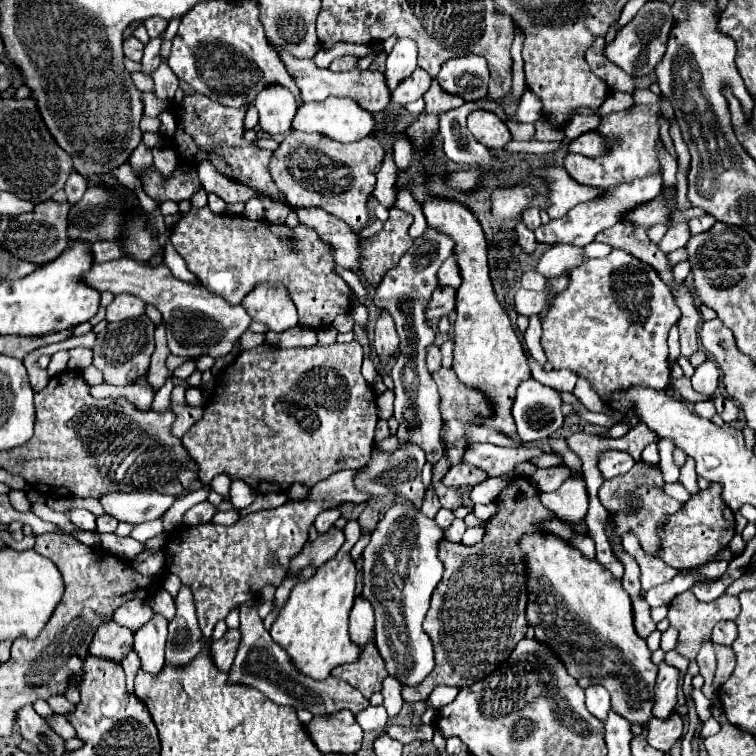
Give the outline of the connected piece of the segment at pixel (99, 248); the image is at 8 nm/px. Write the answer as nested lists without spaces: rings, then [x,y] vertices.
[[[117,240],[91,244],[89,250],[91,250],[91,254],[93,254],[93,262],[109,262],[109,260],[117,260],[117,258],[123,256]]]

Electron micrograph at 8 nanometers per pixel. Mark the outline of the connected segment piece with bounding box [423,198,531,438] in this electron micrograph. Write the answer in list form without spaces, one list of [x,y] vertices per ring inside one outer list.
[[[427,198],[427,202],[423,204],[423,214],[427,218],[427,224],[433,230],[453,240],[455,244],[453,252],[457,256],[457,266],[463,280],[461,286],[457,288],[457,302],[455,302],[453,370],[461,382],[475,386],[489,396],[495,416],[489,418],[485,424],[491,428],[499,428],[511,438],[519,438],[515,432],[515,424],[509,408],[513,406],[513,396],[517,386],[521,384],[521,380],[525,380],[525,376],[531,376],[531,374],[529,374],[527,358],[523,354],[521,340],[515,334],[507,312],[503,310],[503,306],[495,296],[495,290],[489,278],[487,242],[485,242],[481,224],[471,210],[467,210],[463,204],[453,200]]]

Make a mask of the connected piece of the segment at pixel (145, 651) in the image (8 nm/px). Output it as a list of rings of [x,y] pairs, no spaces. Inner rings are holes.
[[[159,614],[153,616],[151,622],[147,622],[143,628],[135,632],[135,652],[141,660],[141,670],[157,676],[161,668],[165,666],[163,650],[167,642],[167,620]]]

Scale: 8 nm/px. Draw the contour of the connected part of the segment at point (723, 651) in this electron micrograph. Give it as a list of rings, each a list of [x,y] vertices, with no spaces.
[[[715,644],[715,652],[717,652],[717,672],[713,678],[713,686],[719,688],[731,676],[733,668],[735,668],[735,656],[733,656],[733,650],[729,646]]]

